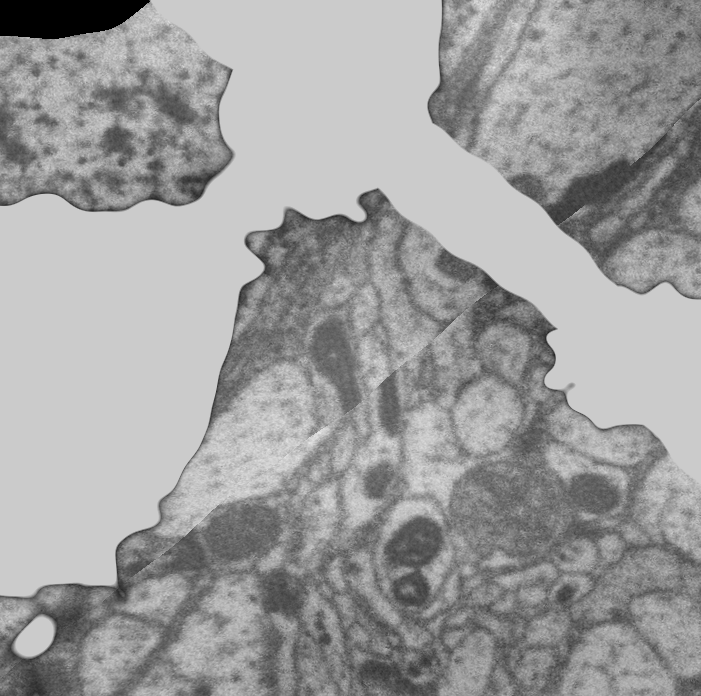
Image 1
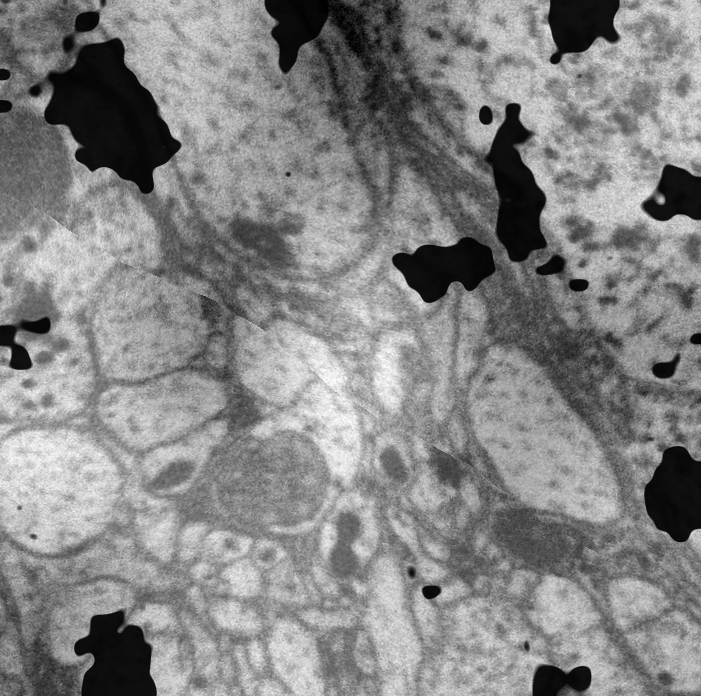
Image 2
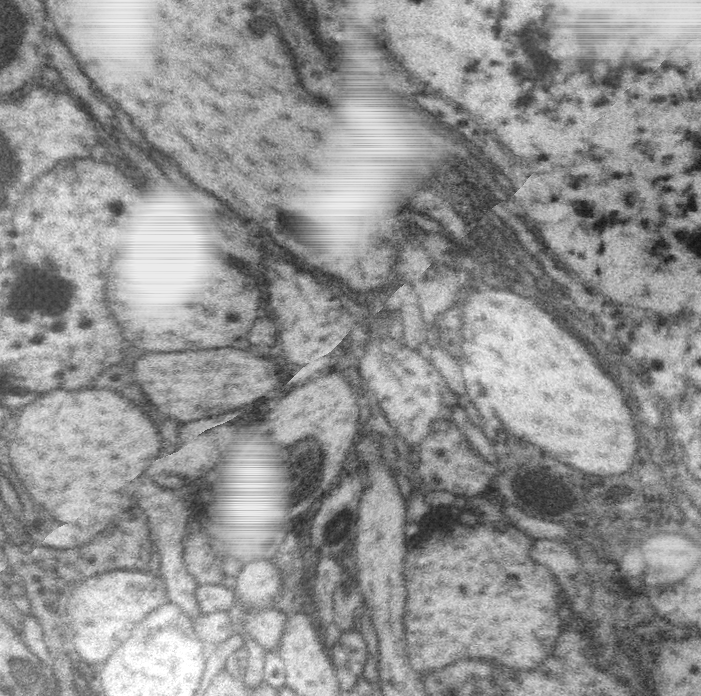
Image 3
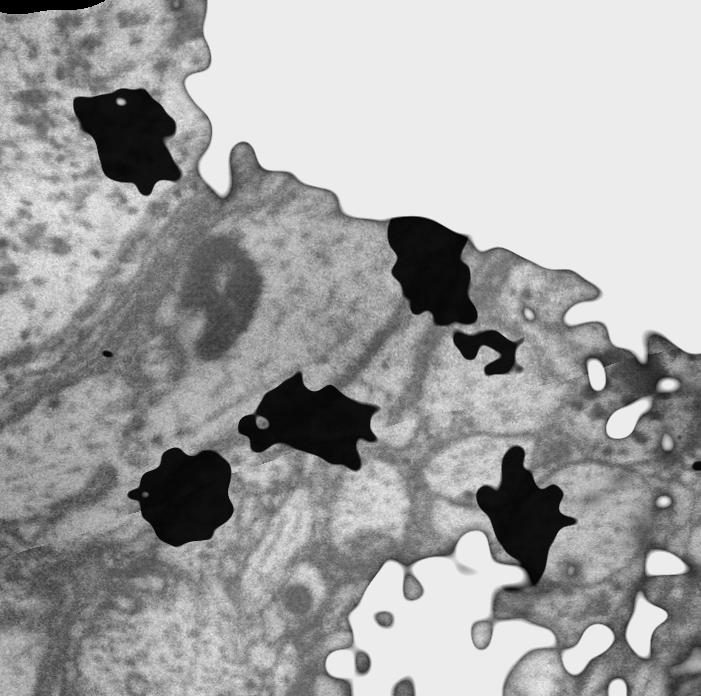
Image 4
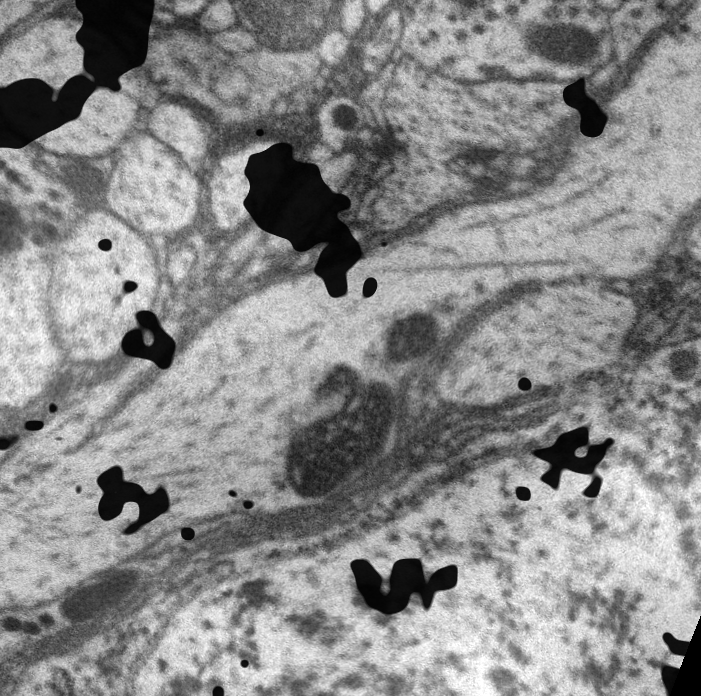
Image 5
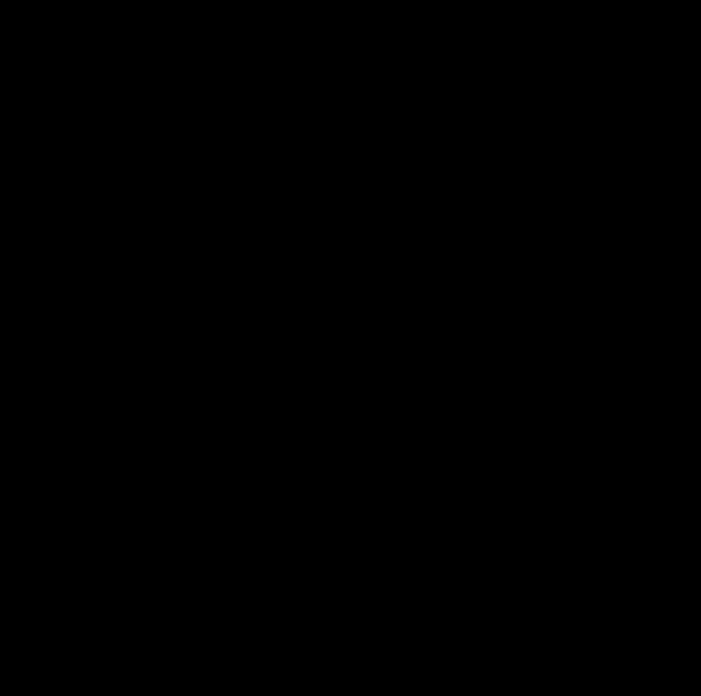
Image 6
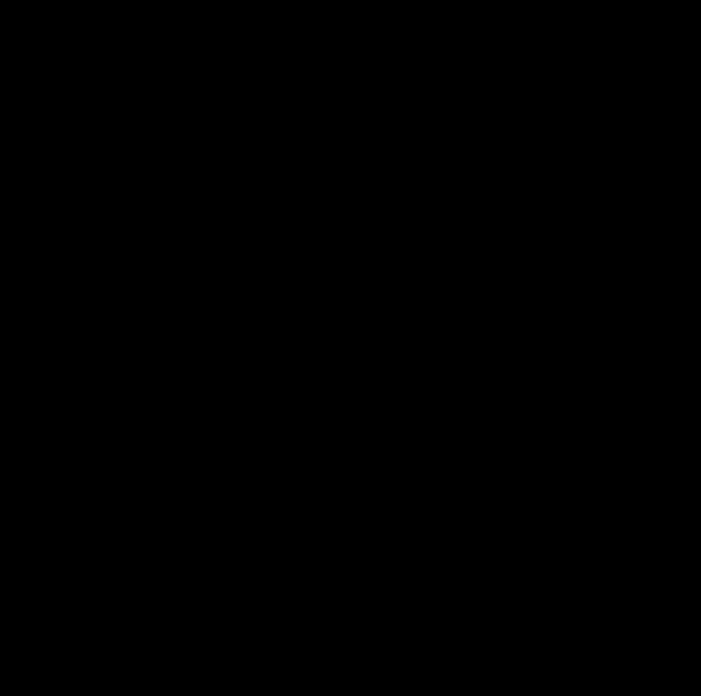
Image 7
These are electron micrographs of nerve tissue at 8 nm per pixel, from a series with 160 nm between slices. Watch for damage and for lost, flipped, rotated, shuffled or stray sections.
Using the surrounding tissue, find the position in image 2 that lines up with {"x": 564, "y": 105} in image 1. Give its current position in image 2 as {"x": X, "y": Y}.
{"x": 251, "y": 93}

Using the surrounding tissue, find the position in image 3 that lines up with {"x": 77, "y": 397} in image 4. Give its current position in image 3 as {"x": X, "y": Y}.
{"x": 552, "y": 327}

